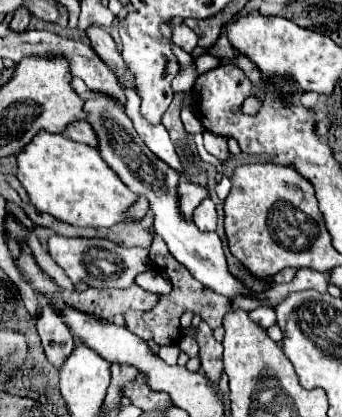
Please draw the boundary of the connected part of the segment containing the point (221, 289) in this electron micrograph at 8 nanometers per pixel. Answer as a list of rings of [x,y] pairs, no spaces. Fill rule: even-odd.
[[[91,92],[91,98],[85,100],[85,114],[87,114],[87,122],[91,124],[99,140],[97,144],[99,156],[105,160],[105,164],[109,164],[115,170],[115,174],[131,192],[135,192],[137,196],[145,196],[149,200],[149,210],[155,216],[153,230],[165,240],[171,256],[179,260],[193,274],[193,278],[197,278],[203,286],[211,288],[213,292],[229,300],[235,300],[239,294],[249,294],[257,298],[255,292],[251,292],[239,278],[235,278],[229,272],[221,238],[215,232],[201,232],[191,218],[185,218],[181,214],[179,194],[177,194],[181,174],[171,166],[167,166],[163,160],[159,160],[145,146],[131,118],[127,116],[125,106],[117,106],[117,102],[113,102],[113,98],[105,98],[105,94]]]

